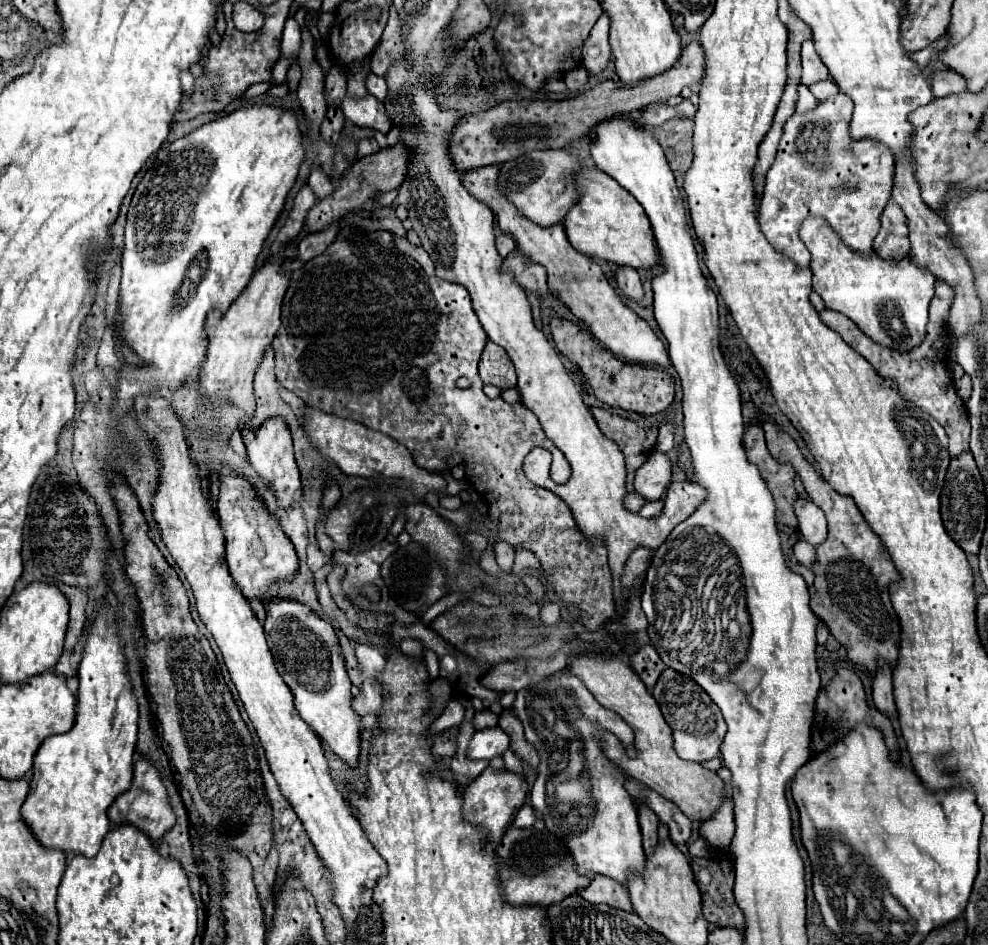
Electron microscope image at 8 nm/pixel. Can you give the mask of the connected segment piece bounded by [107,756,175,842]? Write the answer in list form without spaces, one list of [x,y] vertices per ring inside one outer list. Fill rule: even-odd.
[[[141,756],[135,762],[135,774],[133,774],[133,784],[127,792],[123,792],[121,796],[115,798],[115,802],[109,806],[109,818],[115,824],[133,824],[139,830],[143,830],[151,840],[159,842],[159,838],[173,828],[175,824],[175,812],[169,804],[169,794],[167,788],[161,780],[161,774],[157,772],[155,764],[151,758]]]

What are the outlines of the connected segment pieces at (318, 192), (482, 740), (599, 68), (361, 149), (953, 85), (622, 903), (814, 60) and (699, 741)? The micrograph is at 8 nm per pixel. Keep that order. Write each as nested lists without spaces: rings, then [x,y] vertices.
[[[313,168],[311,176],[309,176],[309,188],[313,190],[313,194],[317,198],[325,198],[327,194],[333,192],[333,182],[331,182],[331,178],[323,170]]]
[[[487,728],[473,734],[467,746],[469,760],[493,760],[509,748],[509,736],[501,728]]]
[[[603,12],[601,18],[595,22],[589,38],[585,40],[583,66],[591,74],[601,74],[613,60],[613,52],[609,46],[609,28],[611,28],[611,20]]]
[[[365,138],[358,142],[358,153],[361,157],[375,154],[381,149],[374,138]]]
[[[941,70],[933,76],[933,94],[935,98],[943,98],[947,94],[963,92],[967,90],[967,78],[963,74],[957,74],[955,70]]]
[[[593,876],[589,886],[579,890],[579,896],[583,896],[585,900],[589,900],[593,904],[609,904],[613,908],[621,908],[627,912],[633,910],[627,888],[607,876]]]
[[[803,42],[803,50],[801,50],[801,58],[803,58],[803,76],[801,82],[805,86],[811,86],[819,80],[829,78],[829,70],[827,66],[821,62],[819,54],[815,52],[813,42]]]
[[[667,668],[659,676],[659,680],[657,680],[655,688],[653,688],[653,698],[657,700],[669,728],[673,730],[675,752],[683,760],[705,762],[705,760],[711,760],[711,758],[719,756],[719,746],[721,746],[723,736],[727,732],[727,724],[725,724],[719,708],[701,690],[701,686],[697,686],[691,678]]]

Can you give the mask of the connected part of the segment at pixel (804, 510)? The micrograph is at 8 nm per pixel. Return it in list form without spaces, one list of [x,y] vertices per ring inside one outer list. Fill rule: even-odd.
[[[799,498],[795,502],[795,514],[799,518],[799,532],[803,534],[803,538],[809,544],[819,546],[821,542],[825,542],[825,538],[827,538],[827,518],[825,518],[825,514],[819,506],[815,506],[811,500]]]

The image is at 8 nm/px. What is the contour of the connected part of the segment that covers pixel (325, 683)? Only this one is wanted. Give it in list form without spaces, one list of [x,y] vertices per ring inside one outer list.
[[[273,598],[267,604],[267,620],[263,624],[267,644],[275,658],[277,670],[295,698],[299,716],[317,732],[321,742],[337,754],[351,770],[359,764],[359,714],[351,702],[351,680],[347,676],[345,658],[337,642],[335,630],[301,602],[287,598]]]

